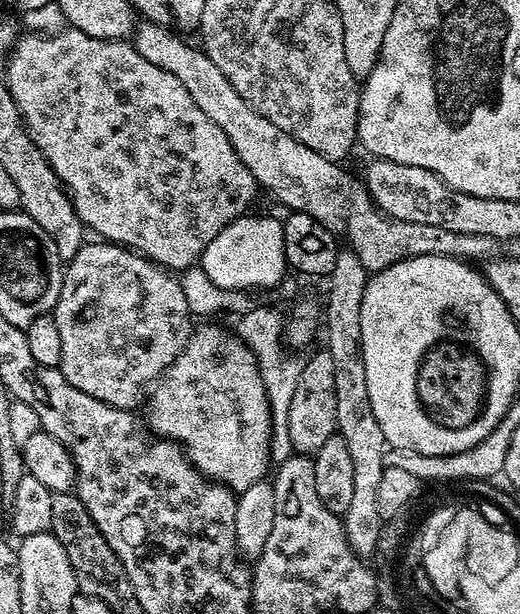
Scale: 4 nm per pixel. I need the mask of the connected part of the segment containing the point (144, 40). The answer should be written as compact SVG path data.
M139 22L132 32L132 46L138 50L140 57L144 57L144 61L152 61L152 65L160 65L160 69L168 69L168 73L172 73L172 77L179 79L180 85L188 89L192 101L196 101L197 107L212 120L212 125L220 125L220 129L224 129L224 137L232 141L236 155L240 157L240 161L244 161L244 165L252 173L259 188L266 190L267 187L286 206L287 212L308 213L308 217L316 217L316 221L323 223L329 231L334 232L335 236L346 235L347 241L350 242L347 243L349 250L354 251L356 257L360 257L360 265L364 265L368 273L382 271L402 259L411 259L417 255L447 255L453 259L485 261L499 254L499 240L492 237L484 237L476 233L452 233L452 229L440 229L440 225L420 225L412 221L391 219L390 216L382 214L374 203L369 189L366 188L365 182L354 183L353 177L345 171L345 166L320 157L316 149L308 149L308 145L296 141L296 137L284 133L280 125L272 125L268 117L252 109L252 105L248 105L248 101L244 101L244 97L240 97L240 93L232 89L232 81L228 81L228 77L220 73L218 66L212 62L212 57L208 57L201 46L194 44L193 47L192 44L185 43L181 39L183 36L175 31L155 23Z

